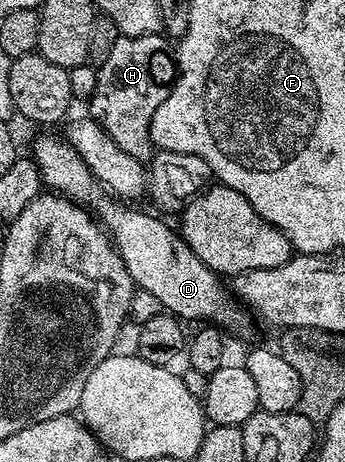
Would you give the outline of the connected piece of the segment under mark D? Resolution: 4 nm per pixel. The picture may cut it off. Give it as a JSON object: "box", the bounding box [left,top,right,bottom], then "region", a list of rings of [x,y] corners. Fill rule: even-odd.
{"box":[29,134,249,331],"region":[[[39,134],[29,150],[29,157],[37,164],[43,177],[43,185],[48,191],[62,194],[71,202],[91,211],[104,230],[111,235],[115,250],[125,260],[129,276],[138,289],[153,292],[162,304],[164,311],[179,320],[185,318],[203,318],[208,323],[218,323],[228,331],[239,330],[246,324],[249,314],[238,301],[229,297],[229,290],[223,287],[224,279],[206,266],[189,248],[182,233],[170,230],[159,218],[146,214],[143,210],[134,210],[134,205],[120,200],[110,193],[77,156],[77,152],[66,137],[55,134]]]}

